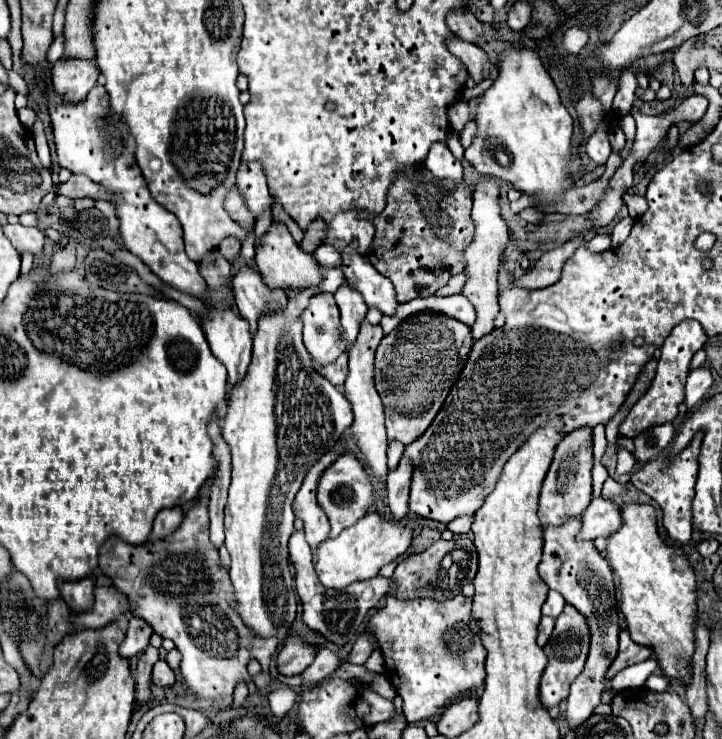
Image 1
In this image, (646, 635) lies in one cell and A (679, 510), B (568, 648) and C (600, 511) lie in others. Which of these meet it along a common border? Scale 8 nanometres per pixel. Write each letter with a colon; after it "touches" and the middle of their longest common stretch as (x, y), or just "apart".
A: touches (675, 543)
B: apart
C: touches (620, 518)

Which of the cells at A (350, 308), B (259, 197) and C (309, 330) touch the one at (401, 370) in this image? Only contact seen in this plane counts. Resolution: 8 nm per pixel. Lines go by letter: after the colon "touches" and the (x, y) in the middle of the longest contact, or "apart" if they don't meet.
A: apart
B: apart
C: apart

